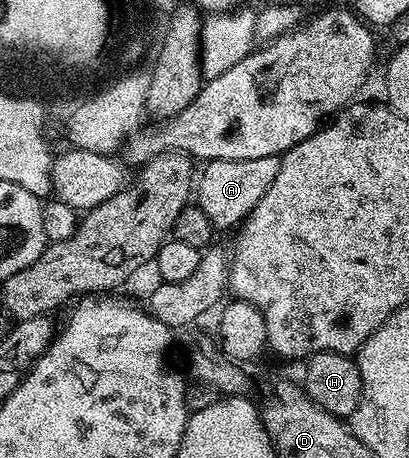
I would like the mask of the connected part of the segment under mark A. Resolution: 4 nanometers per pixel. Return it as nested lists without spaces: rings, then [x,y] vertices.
[[[279,157],[248,158],[247,160],[212,160],[201,169],[196,180],[196,203],[208,214],[215,229],[241,225],[250,211],[268,194],[268,188],[276,182]]]

